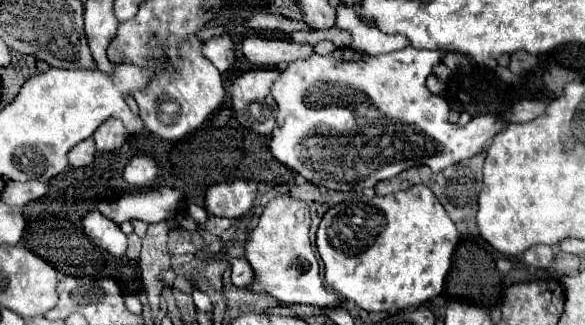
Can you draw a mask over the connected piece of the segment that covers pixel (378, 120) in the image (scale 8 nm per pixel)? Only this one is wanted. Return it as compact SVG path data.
M344 47L328 57L312 55L306 61L290 63L282 71L280 81L272 87L272 95L280 109L278 125L270 137L272 155L314 185L350 191L374 187L378 181L396 177L414 165L428 165L438 173L448 165L482 153L492 137L502 131L504 121L500 115L488 113L474 117L466 125L450 123L448 101L432 95L426 85L432 67L440 63L447 52L406 47L388 55L372 57Z

